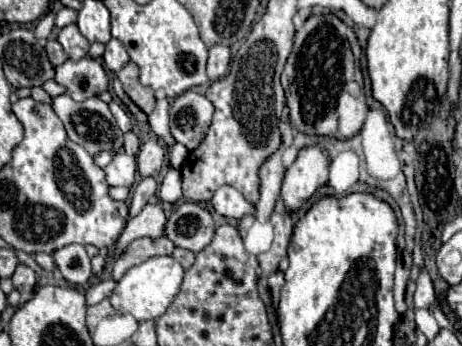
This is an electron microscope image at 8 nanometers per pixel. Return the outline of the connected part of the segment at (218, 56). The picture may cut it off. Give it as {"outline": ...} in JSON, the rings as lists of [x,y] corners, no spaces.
{"outline":[[[213,45],[209,49],[209,61],[207,61],[207,75],[211,81],[221,79],[227,69],[229,69],[229,61],[231,61],[231,53],[229,47],[225,45]]]}

